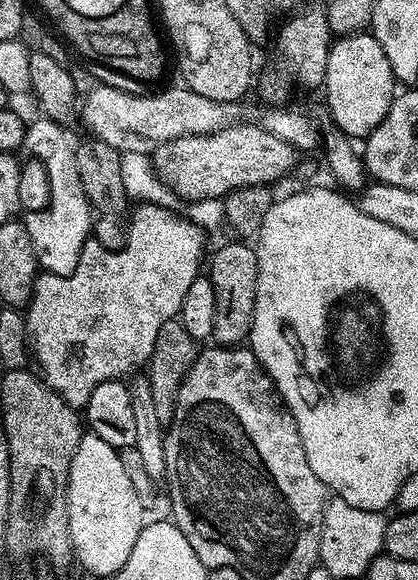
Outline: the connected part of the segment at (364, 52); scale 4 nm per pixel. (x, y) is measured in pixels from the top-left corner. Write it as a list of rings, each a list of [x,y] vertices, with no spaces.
[[[371,32],[354,33],[333,40],[328,53],[328,66],[323,92],[328,92],[328,109],[337,130],[349,139],[365,138],[390,111],[394,96],[394,78],[390,71],[390,59],[376,42]]]

